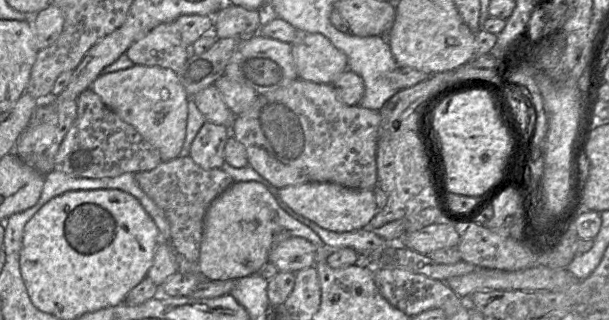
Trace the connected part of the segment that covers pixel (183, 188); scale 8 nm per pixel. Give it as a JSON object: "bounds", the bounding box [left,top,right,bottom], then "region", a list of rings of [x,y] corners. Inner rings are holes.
{"bounds":[135,156,234,264],"region":[[[189,156],[162,161],[150,171],[135,173],[135,180],[146,195],[163,210],[170,225],[170,245],[184,261],[197,264],[203,236],[205,214],[211,203],[234,180],[223,170],[205,170]]]}

